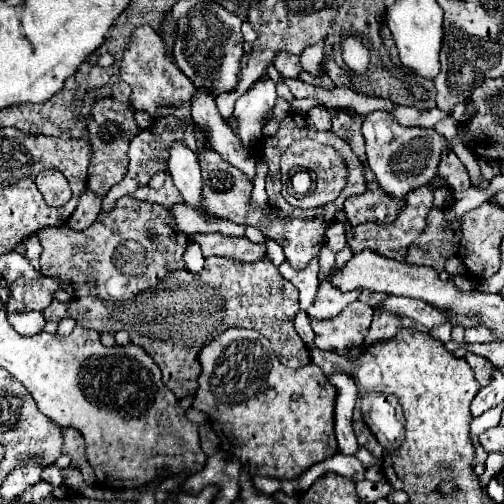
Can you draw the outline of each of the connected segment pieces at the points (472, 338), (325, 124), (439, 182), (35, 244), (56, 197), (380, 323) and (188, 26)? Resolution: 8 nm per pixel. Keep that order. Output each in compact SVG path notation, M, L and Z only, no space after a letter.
M468 328L466 330L466 342L480 342L480 344L486 344L486 342L494 342L496 336L492 336L492 332L488 332L488 328Z
M312 108L308 118L316 130L330 130L332 128L332 114L326 108Z
M434 178L432 184L428 186L420 186L416 190L412 190L408 196L406 196L406 204L402 208L402 212L398 214L398 220L392 222L392 224L360 224L360 226L354 226L352 228L352 238L348 234L348 246L352 250L352 254L358 254L362 250L372 250L380 256L386 256L386 258L392 258L392 260L398 260L402 262L406 252L408 252L408 246L424 232L426 228L426 216L432 208L432 194L434 194L434 188L436 186L446 186L446 182L442 178Z
M30 236L28 240L24 240L24 246L26 246L26 258L28 260L36 260L38 256L40 256L40 252L42 252L42 248L40 248L40 242L38 242L38 238L36 236Z
M44 170L36 176L36 184L50 206L64 206L70 200L68 182L62 176L58 176L58 172Z
M376 306L374 308L374 320L372 320L372 326L368 330L368 336L366 336L366 342L368 346L374 344L374 342L380 342L380 340L388 340L388 338L394 338L398 332L400 332L400 322L402 318L396 316L396 314L390 314L388 310Z
M198 2L178 20L172 54L176 66L194 82L198 90L204 90L208 94L236 90L236 84L240 80L240 60L244 56L244 38L240 26L242 20L216 2Z

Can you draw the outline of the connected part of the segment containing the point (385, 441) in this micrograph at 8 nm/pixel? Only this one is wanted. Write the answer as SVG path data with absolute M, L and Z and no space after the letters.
M368 394L362 398L362 416L384 450L404 442L404 414L394 396Z

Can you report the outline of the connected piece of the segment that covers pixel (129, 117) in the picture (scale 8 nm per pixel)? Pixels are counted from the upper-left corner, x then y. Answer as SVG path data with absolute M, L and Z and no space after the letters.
M104 98L100 100L92 116L88 118L88 132L90 132L90 146L92 146L92 162L90 162L90 176L88 176L88 190L106 196L106 192L118 184L126 170L128 170L128 144L130 140L140 134L140 128L136 126L134 120L134 110L130 108L130 102L118 102L114 98Z

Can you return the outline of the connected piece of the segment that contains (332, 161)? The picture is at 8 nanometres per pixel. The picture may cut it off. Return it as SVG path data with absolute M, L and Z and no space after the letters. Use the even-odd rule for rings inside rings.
M302 138L302 140L294 140L281 159L281 181L283 183L282 195L292 206L296 208L316 208L316 206L324 206L326 202L334 202L338 198L338 194L342 192L342 188L346 186L346 178L348 178L348 170L346 170L346 162L344 158L332 148L332 146L324 146L318 144L312 138ZM292 168L304 168L316 174L316 185L313 194L304 196L304 198L295 198L287 193L287 183L289 172Z

